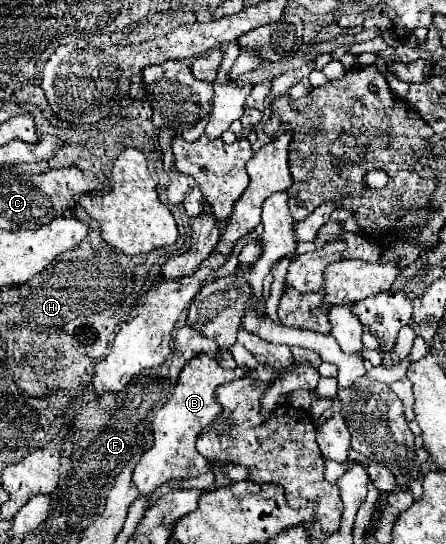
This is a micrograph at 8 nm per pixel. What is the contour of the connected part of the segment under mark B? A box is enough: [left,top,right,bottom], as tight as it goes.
[132,354,234,498]

